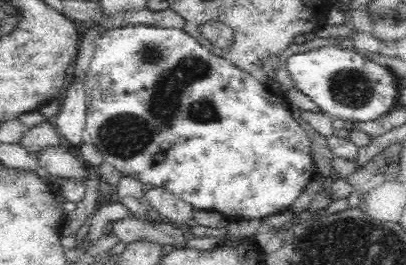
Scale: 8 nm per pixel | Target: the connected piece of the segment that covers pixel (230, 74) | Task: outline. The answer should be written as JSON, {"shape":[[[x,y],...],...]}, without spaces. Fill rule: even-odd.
{"shape":[[[132,25],[105,29],[96,41],[96,49],[89,69],[83,79],[86,93],[87,113],[84,130],[104,157],[104,161],[115,166],[123,175],[138,179],[148,188],[160,187],[187,202],[192,208],[217,211],[232,221],[261,219],[277,215],[298,200],[307,184],[318,174],[313,163],[312,145],[305,131],[293,120],[290,104],[280,93],[272,91],[259,82],[259,77],[239,69],[232,62],[210,53],[184,29]]]}

